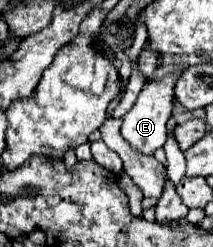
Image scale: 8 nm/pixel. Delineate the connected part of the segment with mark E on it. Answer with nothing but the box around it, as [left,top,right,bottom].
[122,76,176,156]

